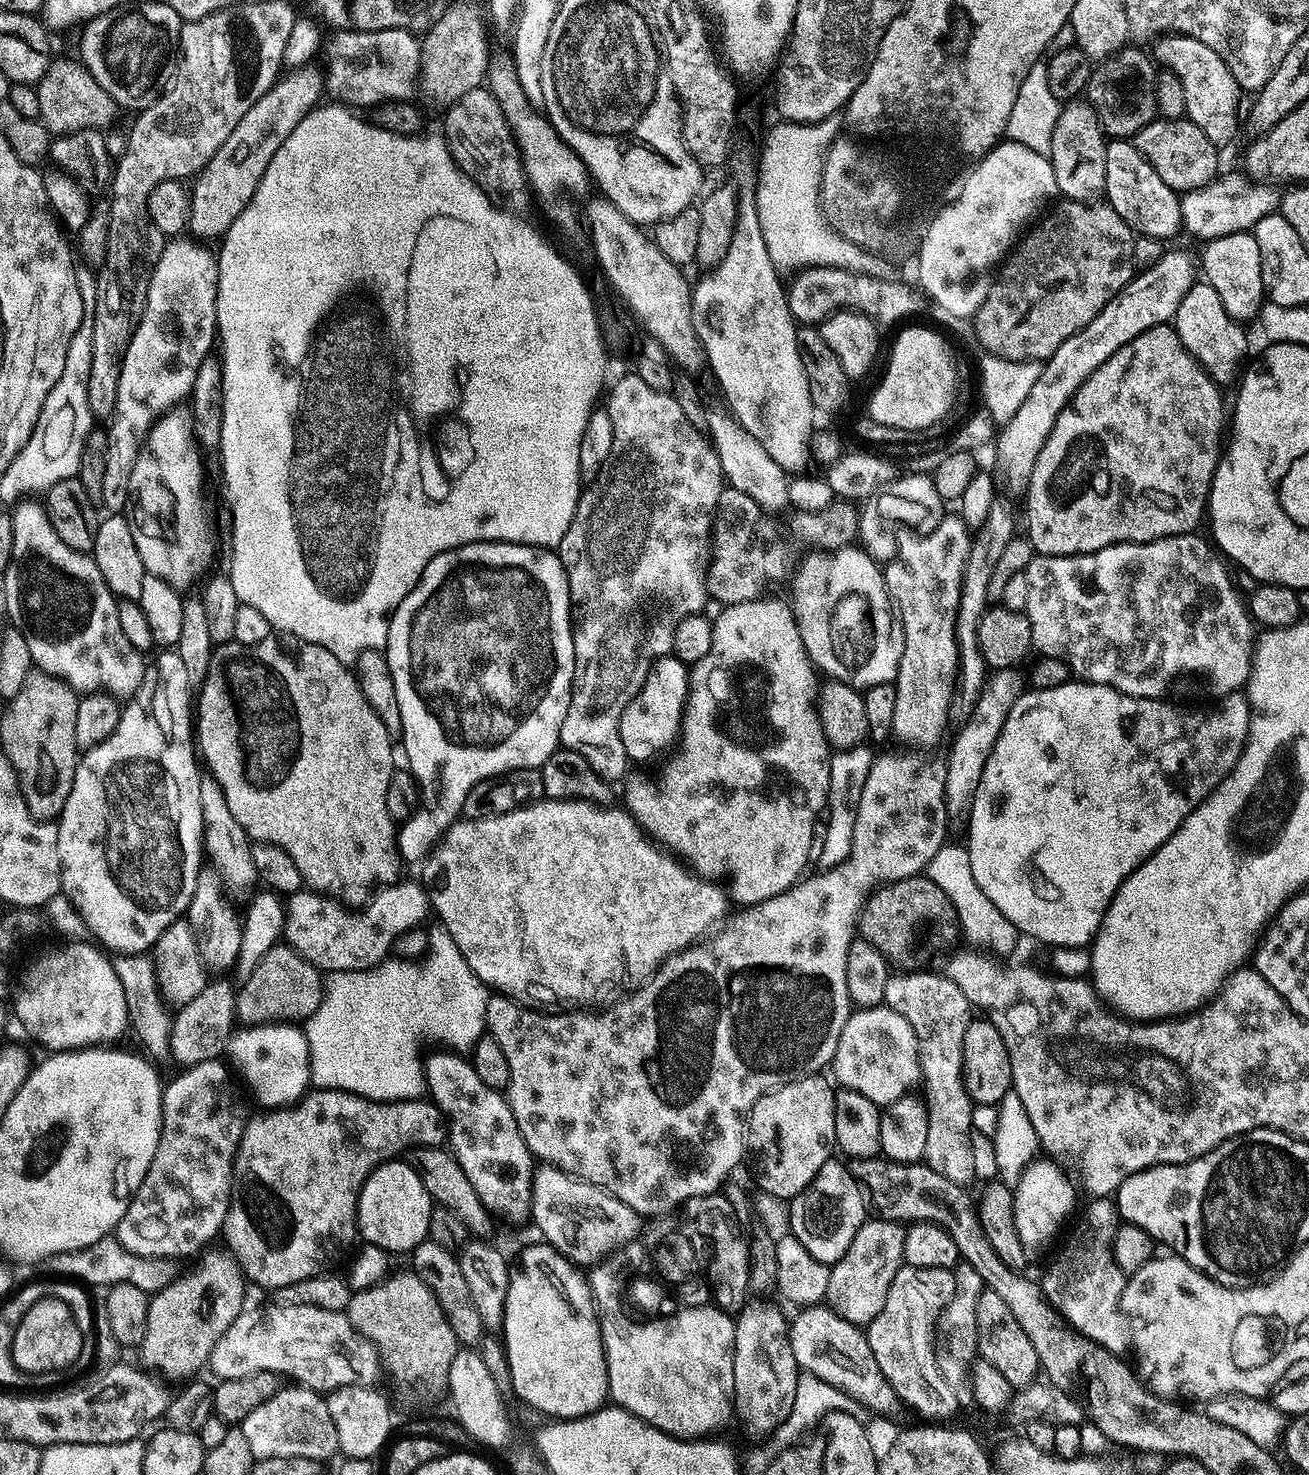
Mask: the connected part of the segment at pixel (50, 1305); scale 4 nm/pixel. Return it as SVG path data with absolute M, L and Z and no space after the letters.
M42 1298L22 1314L18 1330L14 1330L12 1357L23 1372L58 1372L63 1373L84 1351L84 1339L80 1321L74 1318L70 1306L58 1298Z

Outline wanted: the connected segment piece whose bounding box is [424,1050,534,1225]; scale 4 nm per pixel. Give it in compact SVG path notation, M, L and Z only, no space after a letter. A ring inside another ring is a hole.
M436 1050L424 1062L424 1078L426 1092L433 1104L437 1104L446 1121L446 1140L450 1151L455 1156L458 1166L466 1173L470 1186L474 1186L474 1194L486 1206L497 1221L505 1220L508 1224L528 1224L532 1218L532 1173L534 1157L522 1138L522 1130L518 1130L518 1122L514 1122L514 1114L510 1110L507 1099L495 1092L478 1074L474 1074L471 1059L452 1050Z

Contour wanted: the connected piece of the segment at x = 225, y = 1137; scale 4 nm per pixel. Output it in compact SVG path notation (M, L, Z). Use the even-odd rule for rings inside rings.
M217 1058L185 1067L169 1084L167 1081L163 1085L158 1150L154 1150L154 1162L150 1162L150 1170L146 1170L142 1186L138 1186L132 1195L126 1214L122 1214L114 1233L126 1250L139 1256L181 1258L192 1256L195 1252L203 1253L211 1245L208 1243L221 1235L232 1197L232 1160L250 1119L250 1111L244 1105L245 1093L234 1076L232 1081L231 1075L229 1065Z

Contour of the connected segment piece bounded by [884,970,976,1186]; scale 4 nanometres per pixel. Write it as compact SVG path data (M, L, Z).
M901 971L899 974L889 975L884 1004L890 1010L902 1014L917 1036L920 1074L922 1087L924 1086L922 1099L928 1107L924 1160L929 1168L942 1174L942 1178L950 1178L950 1182L968 1186L976 1176L976 1156L972 1153L974 1105L964 1085L962 1058L962 1038L966 1038L970 1005L966 994L962 994L962 990L954 986L947 974L940 973L939 976L932 971Z

